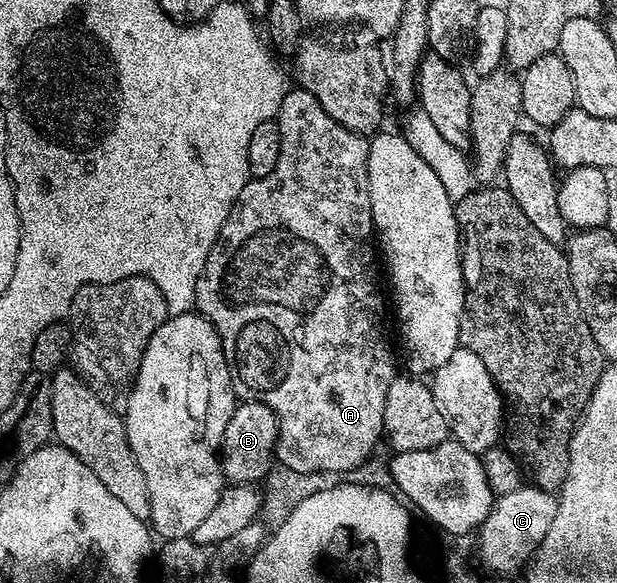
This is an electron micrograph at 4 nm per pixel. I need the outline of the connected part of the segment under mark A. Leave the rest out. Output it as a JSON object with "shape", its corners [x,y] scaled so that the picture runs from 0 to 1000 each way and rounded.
{"shape":[[[483,149],[473,151],[475,156],[460,158],[459,175],[452,178],[449,206],[452,223],[455,225],[455,273],[449,273],[449,286],[433,304],[417,304],[402,309],[399,321],[389,328],[387,338],[376,352],[371,369],[361,384],[360,401],[344,431],[332,444],[332,458],[326,465],[326,472],[316,487],[316,520],[314,528],[319,532],[321,542],[340,554],[355,583],[361,588],[361,612],[368,617],[368,633],[374,640],[374,669],[382,674],[389,690],[421,688],[436,698],[446,708],[446,722],[452,727],[452,750],[446,756],[446,784],[451,796],[468,801],[475,808],[488,808],[489,811],[554,811],[567,813],[567,804],[575,804],[601,775],[608,770],[614,750],[622,748],[621,714],[624,712],[624,698],[627,696],[627,672],[630,664],[640,655],[643,635],[640,635],[640,612],[634,607],[634,592],[627,587],[627,578],[621,573],[621,503],[614,497],[614,468],[608,463],[608,434],[601,429],[601,420],[595,412],[605,407],[605,381],[601,377],[601,316],[595,305],[595,257],[596,244],[590,240],[583,230],[574,228],[561,221],[553,211],[546,211],[532,197],[520,184],[520,177],[514,177],[514,170],[498,153]]]}

